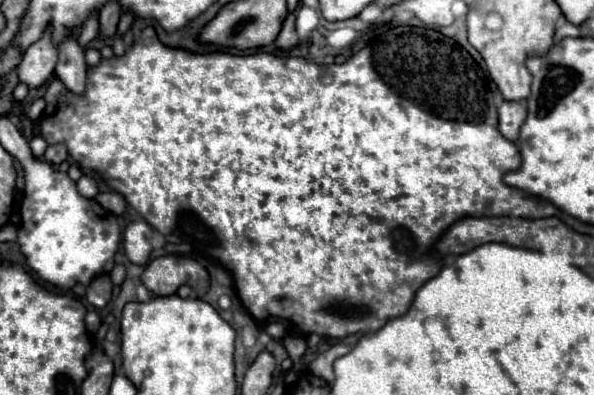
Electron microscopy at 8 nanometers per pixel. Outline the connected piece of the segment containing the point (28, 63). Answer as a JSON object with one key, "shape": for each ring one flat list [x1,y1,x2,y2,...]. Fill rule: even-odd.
{"shape":[[46,27,42,39,32,43,24,51,18,77,20,81,28,83,28,87,40,87,52,77,56,61,58,61,58,53,56,53,56,45,52,43,52,27]]}

